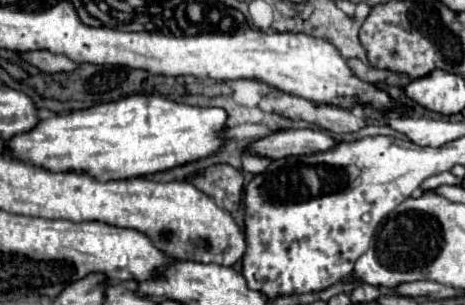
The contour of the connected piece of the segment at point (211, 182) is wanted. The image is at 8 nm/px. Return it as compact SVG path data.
M228 164L210 166L206 172L190 178L194 186L206 192L220 208L234 212L238 210L244 196L244 176Z

